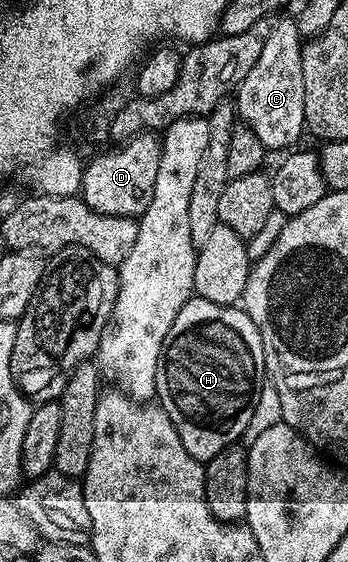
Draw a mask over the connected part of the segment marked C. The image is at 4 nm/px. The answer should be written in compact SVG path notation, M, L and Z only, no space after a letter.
M293 17L282 18L271 25L268 40L264 43L252 72L236 87L236 114L250 129L256 132L256 140L267 151L285 151L289 142L297 140L306 130L304 116L304 68L302 67L302 47L304 37L298 31Z

